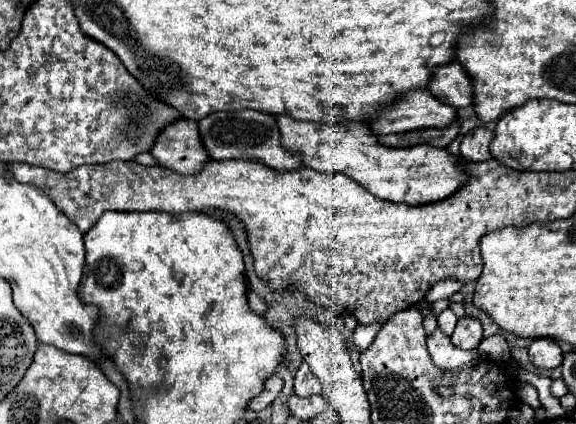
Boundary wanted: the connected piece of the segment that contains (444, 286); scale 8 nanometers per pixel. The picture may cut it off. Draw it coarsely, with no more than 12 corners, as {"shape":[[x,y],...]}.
{"shape":[[447,277],[429,289],[425,299],[439,301],[459,293],[463,283]]}

